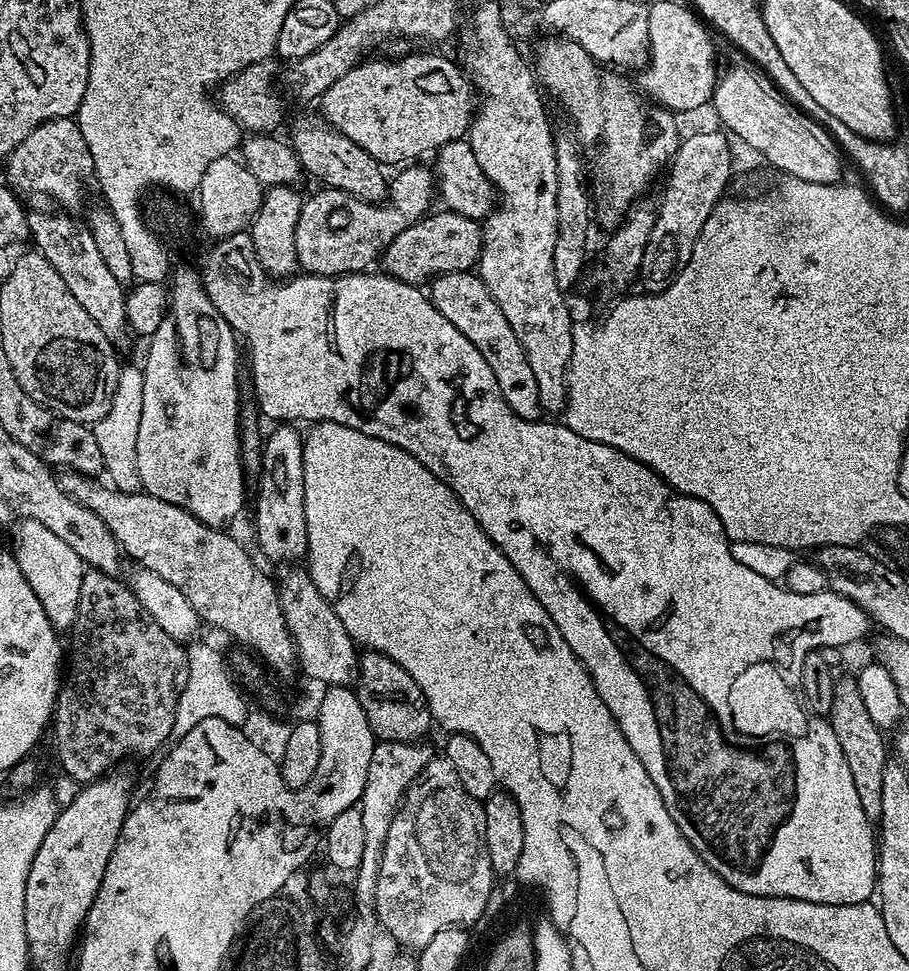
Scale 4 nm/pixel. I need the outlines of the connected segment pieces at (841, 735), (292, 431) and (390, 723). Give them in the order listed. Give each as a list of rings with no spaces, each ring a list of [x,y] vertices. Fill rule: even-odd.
[[[841,675],[837,679],[834,686],[834,702],[830,702],[830,714],[826,719],[834,730],[834,738],[838,738],[838,746],[842,746],[842,754],[846,754],[854,791],[858,794],[866,818],[873,822],[879,821],[882,814],[882,773],[890,762],[890,748],[889,745],[888,748],[884,745],[885,733],[866,711],[855,675]]]
[[[284,422],[271,433],[267,433],[264,453],[260,459],[260,470],[256,484],[256,540],[268,560],[276,564],[291,565],[307,557],[308,539],[306,538],[306,498],[304,497],[304,436],[299,427]]]
[[[365,651],[357,663],[356,695],[374,736],[379,740],[415,743],[432,727],[434,719],[421,687],[414,678],[382,652]]]

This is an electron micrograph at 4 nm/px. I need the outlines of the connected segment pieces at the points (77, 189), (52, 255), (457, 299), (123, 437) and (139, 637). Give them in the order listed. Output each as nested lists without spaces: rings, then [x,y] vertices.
[[[75,119],[47,120],[26,136],[8,156],[6,183],[21,197],[45,196],[64,210],[76,210],[84,200],[84,187],[94,176],[94,162]]]
[[[52,210],[56,212],[28,212],[28,230],[32,242],[36,242],[35,247],[62,274],[62,282],[66,282],[66,290],[78,298],[78,303],[82,305],[82,310],[98,322],[102,334],[111,342],[112,347],[117,350],[128,348],[132,344],[133,337],[130,335],[128,326],[128,315],[126,314],[125,285],[110,274],[109,267],[102,259],[102,253],[98,250],[98,245],[94,242],[94,234],[88,228],[83,219],[75,220],[75,215],[64,210]]]
[[[475,271],[447,272],[431,281],[430,299],[434,307],[446,318],[446,322],[454,322],[458,330],[462,330],[465,338],[470,338],[474,350],[486,358],[486,366],[494,373],[498,382],[498,390],[502,398],[506,398],[506,406],[518,414],[518,418],[527,420],[541,419],[542,409],[538,398],[538,381],[534,379],[534,370],[530,370],[530,362],[526,358],[526,350],[522,350],[522,342],[518,342],[518,334],[514,334],[510,322],[506,322],[506,314],[494,302],[494,294],[486,290]]]
[[[137,365],[123,367],[110,410],[92,428],[95,440],[102,451],[107,479],[122,493],[136,493],[142,490],[141,479],[138,475],[137,440],[138,427],[142,418],[143,385],[144,373],[141,367]]]
[[[88,568],[82,578],[82,594],[78,594],[76,623],[72,625],[70,635],[72,635],[72,661],[69,664],[67,661],[66,664],[66,679],[60,689],[60,695],[56,697],[56,711],[52,717],[50,732],[56,735],[56,756],[60,759],[65,774],[70,779],[77,780],[77,785],[83,786],[91,784],[109,770],[115,769],[119,765],[116,764],[119,760],[128,760],[131,756],[148,756],[151,752],[156,751],[159,753],[173,739],[174,714],[178,710],[178,698],[186,686],[188,677],[188,653],[181,641],[166,634],[166,631],[162,630],[157,622],[154,622],[154,618],[139,604],[129,585],[123,579],[110,574],[102,574],[97,568]]]

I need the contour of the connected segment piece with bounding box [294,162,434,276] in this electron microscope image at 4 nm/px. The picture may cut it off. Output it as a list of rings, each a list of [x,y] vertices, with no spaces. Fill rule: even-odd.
[[[413,162],[401,167],[400,172],[390,180],[390,202],[371,204],[362,202],[350,194],[337,188],[321,187],[305,199],[302,210],[298,214],[298,226],[294,234],[294,246],[298,250],[298,265],[310,276],[346,276],[354,272],[364,272],[372,263],[379,261],[384,251],[402,234],[402,230],[409,228],[429,215],[432,204],[432,184],[434,188],[434,172],[431,167],[423,168],[420,162]]]

